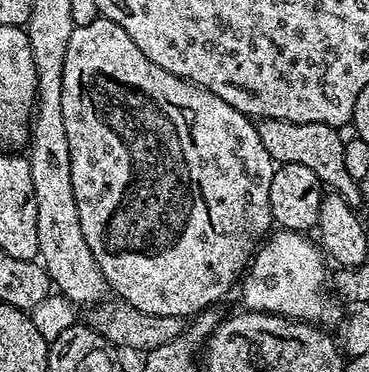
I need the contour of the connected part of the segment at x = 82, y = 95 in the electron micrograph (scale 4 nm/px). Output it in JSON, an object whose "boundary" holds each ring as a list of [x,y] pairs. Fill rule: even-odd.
{"boundary":[[[94,17],[88,23],[80,22],[76,26],[73,37],[69,37],[69,49],[65,49],[65,73],[61,81],[61,117],[65,117],[65,137],[69,137],[69,157],[71,158],[71,180],[73,181],[73,197],[77,205],[77,217],[81,219],[81,233],[85,233],[85,241],[89,245],[89,249],[93,253],[93,257],[97,261],[97,265],[101,269],[106,286],[116,291],[114,293],[120,300],[135,306],[142,313],[153,315],[179,315],[184,317],[194,317],[201,311],[214,308],[218,299],[223,299],[231,291],[231,286],[240,282],[241,276],[246,272],[257,248],[268,238],[269,232],[273,227],[271,218],[271,210],[269,209],[269,185],[273,181],[273,173],[277,166],[274,159],[269,157],[269,152],[265,149],[265,145],[261,145],[261,137],[259,136],[258,126],[248,116],[242,115],[237,109],[233,109],[233,105],[229,105],[225,101],[221,101],[221,97],[217,97],[213,93],[209,93],[203,87],[199,87],[195,83],[190,83],[188,79],[169,73],[165,69],[161,69],[161,65],[153,65],[153,61],[149,61],[149,57],[145,57],[145,53],[141,53],[141,49],[137,49],[137,45],[133,45],[133,41],[129,37],[129,33],[125,33],[125,29],[121,29],[121,25],[117,25],[113,21],[102,17]]]}

